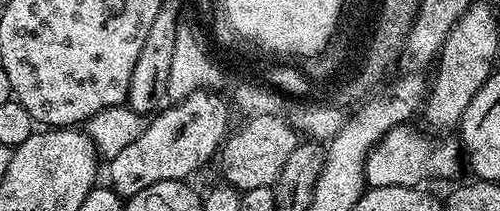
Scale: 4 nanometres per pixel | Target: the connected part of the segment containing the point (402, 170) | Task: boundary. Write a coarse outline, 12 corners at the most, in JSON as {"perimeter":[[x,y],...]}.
{"perimeter":[[395,126],[365,159],[369,188],[449,180],[463,168],[453,134]]}

